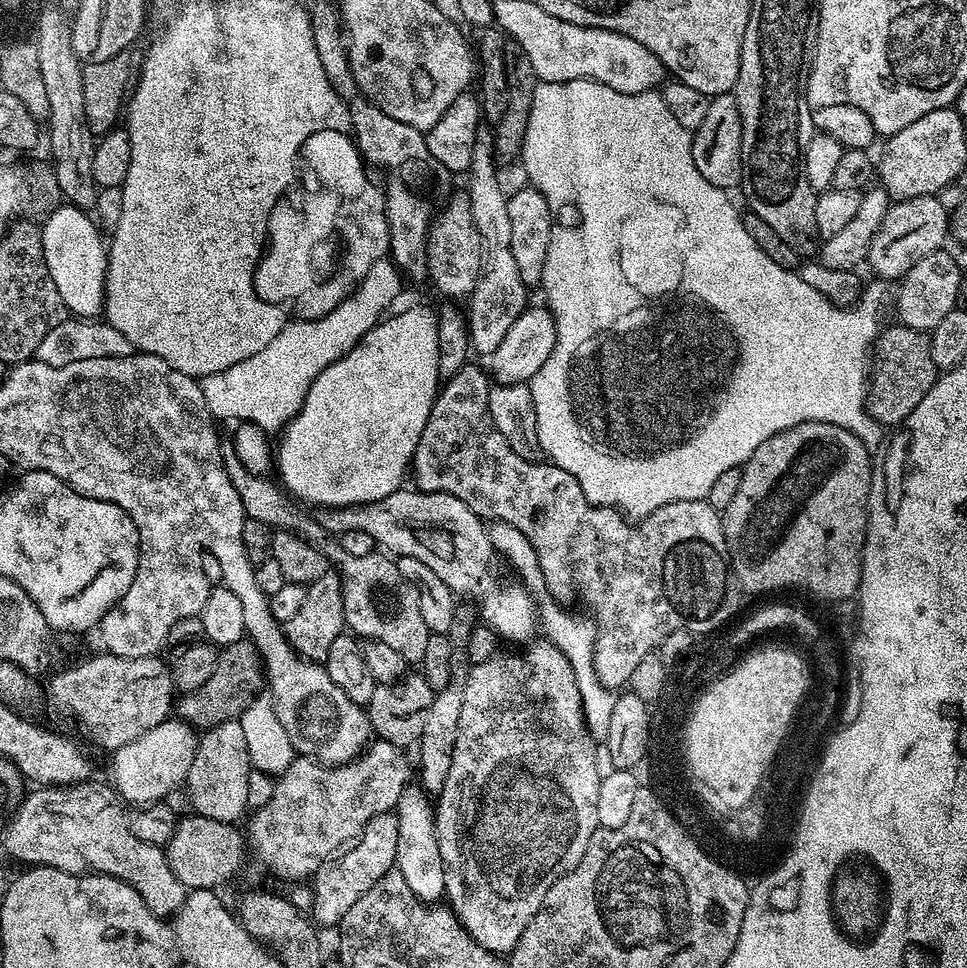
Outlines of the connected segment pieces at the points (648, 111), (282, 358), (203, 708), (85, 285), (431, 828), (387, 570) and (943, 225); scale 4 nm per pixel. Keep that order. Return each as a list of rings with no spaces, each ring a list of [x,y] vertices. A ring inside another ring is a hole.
[[[593,80],[537,83],[519,159],[521,161],[524,160],[524,172],[528,175],[527,183],[531,187],[538,189],[546,198],[546,202],[552,211],[553,223],[552,233],[550,234],[550,246],[546,250],[546,266],[544,267],[540,284],[542,289],[544,288],[545,298],[548,299],[546,307],[551,312],[556,323],[556,341],[554,342],[554,350],[550,350],[550,358],[546,358],[546,362],[542,362],[538,374],[534,374],[534,378],[530,381],[532,405],[536,415],[536,443],[539,451],[541,453],[545,452],[548,455],[545,457],[551,463],[570,474],[574,474],[574,478],[578,478],[578,486],[582,486],[582,490],[590,503],[601,508],[615,508],[616,511],[623,512],[625,517],[628,518],[643,518],[650,515],[654,510],[658,510],[658,506],[666,506],[670,502],[703,500],[710,494],[710,486],[714,486],[714,481],[725,470],[740,468],[752,457],[754,450],[758,450],[758,446],[762,446],[762,442],[766,442],[766,438],[774,438],[774,434],[790,430],[802,422],[826,422],[834,426],[842,426],[846,430],[850,430],[850,434],[854,434],[860,439],[869,450],[876,450],[876,447],[878,447],[877,449],[881,447],[880,432],[882,432],[882,425],[868,415],[866,401],[870,383],[870,353],[873,351],[877,336],[882,331],[880,315],[884,312],[884,299],[888,296],[888,292],[884,288],[887,287],[883,283],[872,282],[876,284],[870,285],[869,288],[867,285],[861,291],[860,299],[856,301],[854,306],[840,307],[829,301],[818,290],[814,290],[813,287],[806,285],[800,277],[799,271],[783,268],[778,266],[778,262],[773,262],[758,247],[758,242],[754,242],[754,238],[750,238],[750,234],[746,234],[746,226],[742,219],[741,209],[738,210],[732,205],[732,200],[728,197],[731,195],[725,189],[706,182],[706,178],[702,178],[702,174],[698,174],[698,166],[694,166],[694,154],[692,153],[692,132],[684,128],[682,122],[678,122],[678,118],[674,118],[674,114],[670,114],[670,109],[666,106],[664,97],[659,91],[639,92],[631,96],[630,94],[622,94],[618,90],[610,90],[610,86],[599,84]]]
[[[385,258],[374,262],[370,274],[330,314],[313,320],[292,318],[278,338],[269,342],[258,354],[242,358],[225,372],[199,377],[202,398],[217,421],[249,420],[257,429],[276,434],[298,414],[309,386],[334,362],[338,362],[374,325],[379,324],[388,307],[400,296],[402,274]]]
[[[243,638],[232,645],[223,647],[216,657],[214,674],[198,686],[198,690],[181,695],[174,712],[193,729],[207,730],[227,720],[239,720],[243,712],[261,695],[266,688],[266,668],[251,639]]]
[[[61,203],[50,215],[43,217],[42,250],[46,254],[46,270],[62,294],[65,309],[76,318],[96,318],[104,310],[104,287],[108,273],[108,248],[100,237],[97,221],[83,208]]]
[[[410,786],[402,794],[395,806],[398,818],[398,850],[396,851],[395,871],[406,878],[406,886],[419,900],[436,902],[444,896],[444,867],[438,854],[438,838],[436,837],[436,818],[433,805],[428,804],[429,797],[423,788]]]
[[[338,546],[327,549],[326,555],[333,565],[340,564],[338,575],[345,625],[357,637],[364,640],[386,642],[386,646],[398,650],[409,662],[419,662],[426,650],[426,638],[430,635],[418,606],[418,590],[398,570],[391,555],[379,551],[366,554],[366,558],[354,558]]]
[[[939,195],[919,196],[895,201],[889,207],[886,218],[882,218],[882,226],[878,226],[878,234],[874,234],[870,242],[866,264],[872,267],[876,275],[873,277],[884,282],[899,281],[918,258],[926,258],[926,254],[934,254],[945,247],[944,239],[950,236],[950,208],[940,199]]]

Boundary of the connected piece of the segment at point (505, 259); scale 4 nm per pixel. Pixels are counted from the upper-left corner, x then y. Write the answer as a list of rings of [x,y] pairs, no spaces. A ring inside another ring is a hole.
[[[482,126],[474,142],[474,158],[470,158],[470,166],[466,173],[466,191],[474,214],[474,226],[478,229],[478,238],[482,242],[480,277],[471,296],[467,297],[466,315],[471,347],[475,351],[477,348],[484,358],[491,357],[492,352],[498,350],[502,338],[506,338],[506,330],[514,326],[514,322],[530,304],[529,285],[522,282],[522,274],[518,274],[518,265],[514,262],[514,250],[510,250],[508,196],[500,185],[496,166],[498,159],[493,144],[493,129]]]

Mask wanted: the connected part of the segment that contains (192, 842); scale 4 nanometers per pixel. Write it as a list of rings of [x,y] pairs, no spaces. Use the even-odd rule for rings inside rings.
[[[197,814],[189,815],[176,821],[174,834],[169,838],[166,845],[166,855],[170,862],[170,870],[174,870],[174,878],[182,882],[185,890],[193,888],[219,889],[219,884],[224,884],[244,864],[244,852],[246,856],[246,836],[238,830],[235,823],[214,821],[213,818],[202,817]]]

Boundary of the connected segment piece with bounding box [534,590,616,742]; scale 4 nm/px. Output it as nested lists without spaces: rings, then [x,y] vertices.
[[[541,590],[540,593],[537,591],[534,599],[537,605],[539,605],[538,622],[542,627],[542,632],[548,635],[545,637],[555,644],[558,650],[562,650],[562,654],[566,654],[566,658],[574,670],[576,681],[578,682],[578,690],[582,698],[582,706],[584,707],[584,727],[588,729],[588,734],[592,737],[593,741],[607,741],[608,731],[610,730],[610,714],[614,710],[616,696],[613,689],[604,687],[596,679],[594,658],[592,657],[592,647],[596,645],[596,629],[593,621],[588,618],[583,620],[580,616],[567,616],[558,605],[548,604],[556,602],[553,602],[554,597],[547,590]]]

